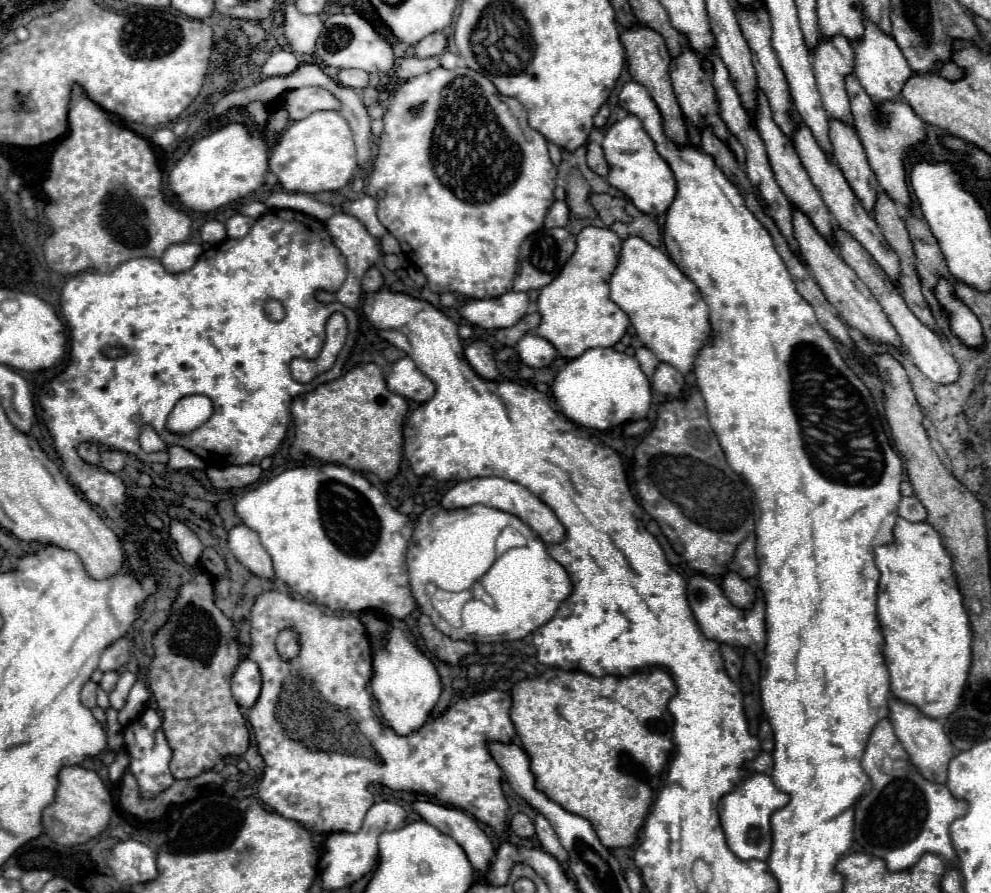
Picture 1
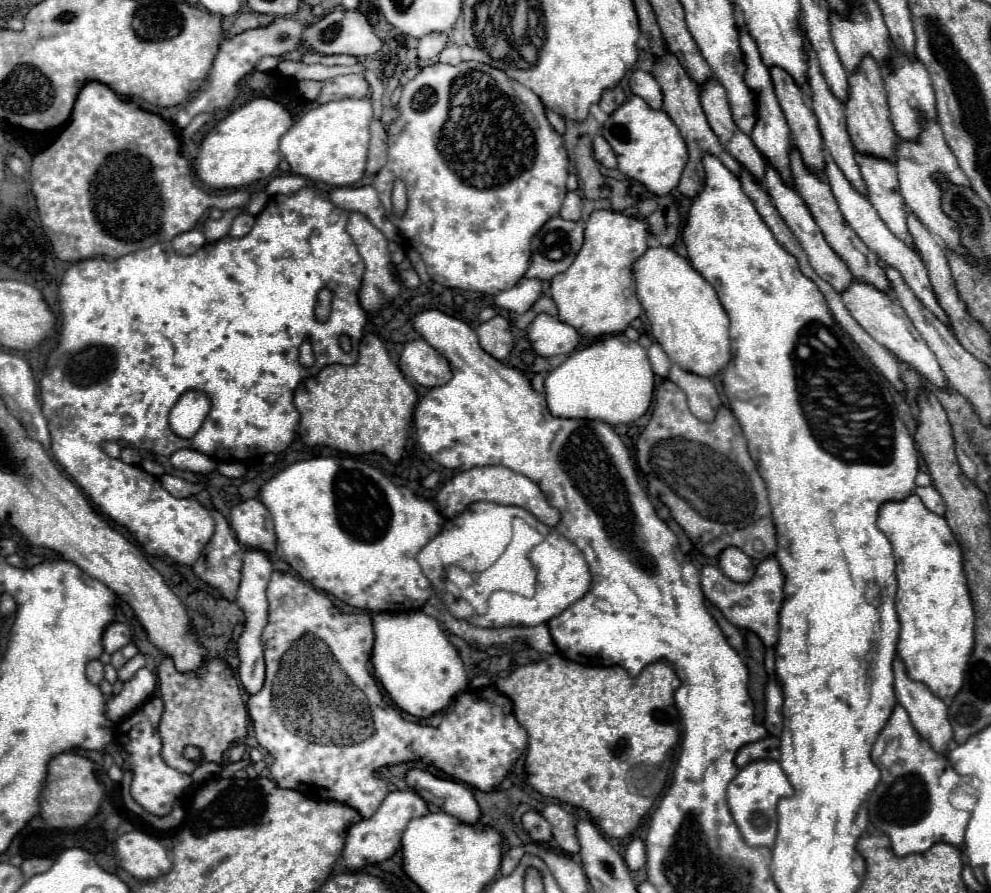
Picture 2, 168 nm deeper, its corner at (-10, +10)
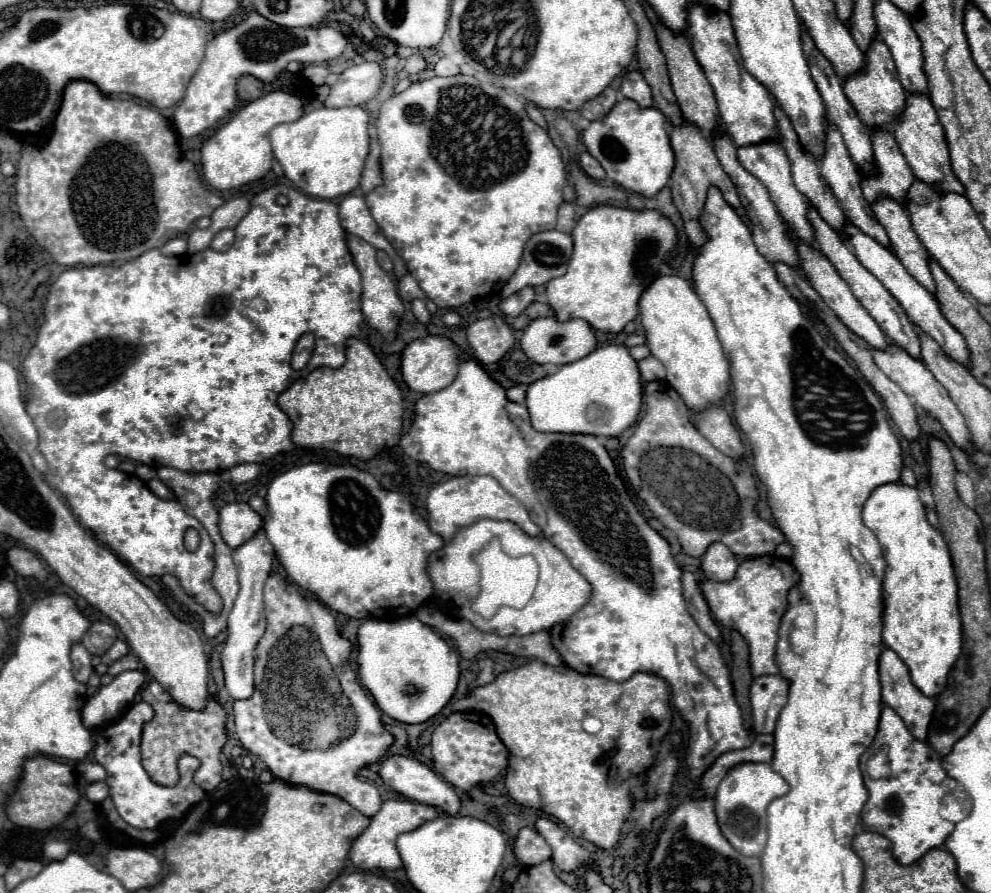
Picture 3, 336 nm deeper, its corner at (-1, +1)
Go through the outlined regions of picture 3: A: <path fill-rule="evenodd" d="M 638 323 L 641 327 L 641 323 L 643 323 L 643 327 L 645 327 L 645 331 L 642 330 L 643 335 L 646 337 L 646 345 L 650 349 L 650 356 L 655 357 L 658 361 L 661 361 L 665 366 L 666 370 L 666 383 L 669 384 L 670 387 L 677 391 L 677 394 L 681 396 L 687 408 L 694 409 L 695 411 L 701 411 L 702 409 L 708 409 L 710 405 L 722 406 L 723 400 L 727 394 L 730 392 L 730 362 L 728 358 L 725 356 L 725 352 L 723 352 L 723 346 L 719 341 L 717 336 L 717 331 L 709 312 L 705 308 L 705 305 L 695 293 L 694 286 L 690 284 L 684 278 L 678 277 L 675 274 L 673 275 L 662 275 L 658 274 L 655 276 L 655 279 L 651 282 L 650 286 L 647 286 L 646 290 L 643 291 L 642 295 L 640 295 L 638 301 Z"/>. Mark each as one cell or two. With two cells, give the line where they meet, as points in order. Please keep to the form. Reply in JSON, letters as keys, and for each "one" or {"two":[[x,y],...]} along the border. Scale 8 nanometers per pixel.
{"A":"one"}

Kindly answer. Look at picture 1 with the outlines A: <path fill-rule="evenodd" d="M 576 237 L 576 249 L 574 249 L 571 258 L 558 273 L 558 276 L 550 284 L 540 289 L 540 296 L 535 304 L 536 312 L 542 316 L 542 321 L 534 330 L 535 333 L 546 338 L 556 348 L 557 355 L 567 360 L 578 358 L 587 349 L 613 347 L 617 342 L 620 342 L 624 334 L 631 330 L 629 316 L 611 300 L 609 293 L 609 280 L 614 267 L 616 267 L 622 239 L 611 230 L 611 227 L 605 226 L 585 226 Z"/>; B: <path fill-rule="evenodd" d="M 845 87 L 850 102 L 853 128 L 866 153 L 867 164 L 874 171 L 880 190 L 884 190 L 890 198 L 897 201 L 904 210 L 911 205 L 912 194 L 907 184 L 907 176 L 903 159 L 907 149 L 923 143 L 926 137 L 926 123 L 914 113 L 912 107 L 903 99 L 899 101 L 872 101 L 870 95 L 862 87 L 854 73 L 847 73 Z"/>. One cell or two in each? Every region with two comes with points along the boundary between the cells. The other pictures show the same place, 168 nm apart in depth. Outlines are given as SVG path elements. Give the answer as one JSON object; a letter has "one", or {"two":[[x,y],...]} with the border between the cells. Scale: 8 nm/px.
{"A":"one","B":"one"}

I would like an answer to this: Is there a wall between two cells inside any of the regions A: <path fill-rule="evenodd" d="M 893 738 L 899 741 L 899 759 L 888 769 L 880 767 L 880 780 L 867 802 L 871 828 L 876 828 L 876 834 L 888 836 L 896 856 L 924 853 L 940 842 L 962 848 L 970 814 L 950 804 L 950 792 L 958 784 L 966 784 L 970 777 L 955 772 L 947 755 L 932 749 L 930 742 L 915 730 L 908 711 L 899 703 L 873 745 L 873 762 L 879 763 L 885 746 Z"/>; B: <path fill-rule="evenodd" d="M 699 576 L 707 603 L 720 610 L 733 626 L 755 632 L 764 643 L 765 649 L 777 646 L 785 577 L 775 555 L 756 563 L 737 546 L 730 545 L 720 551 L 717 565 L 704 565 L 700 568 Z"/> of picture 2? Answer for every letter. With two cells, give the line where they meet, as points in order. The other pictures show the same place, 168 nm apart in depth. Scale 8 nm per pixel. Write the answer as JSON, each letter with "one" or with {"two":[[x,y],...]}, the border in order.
{"A":"one","B":{"two":[[756,563],[755,572],[748,581],[735,581],[725,575],[717,564]]}}

